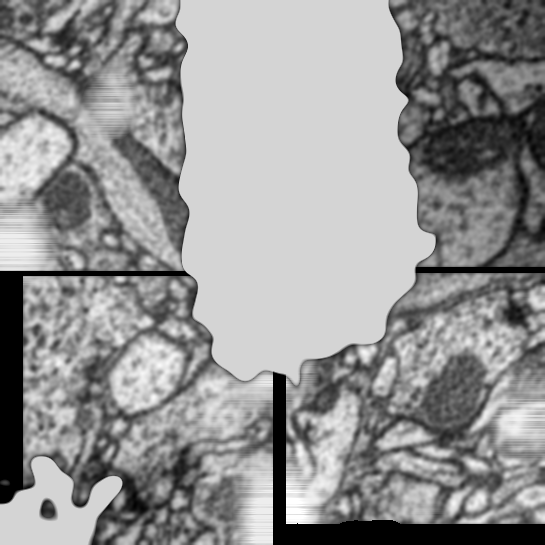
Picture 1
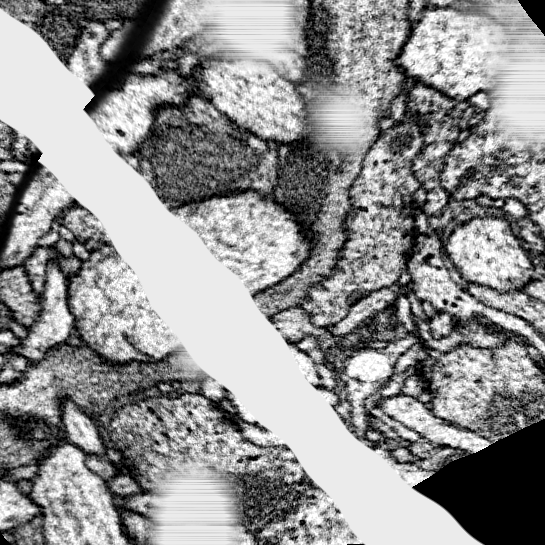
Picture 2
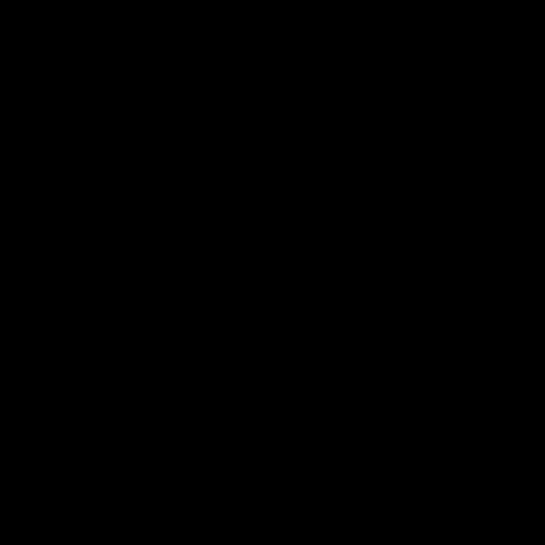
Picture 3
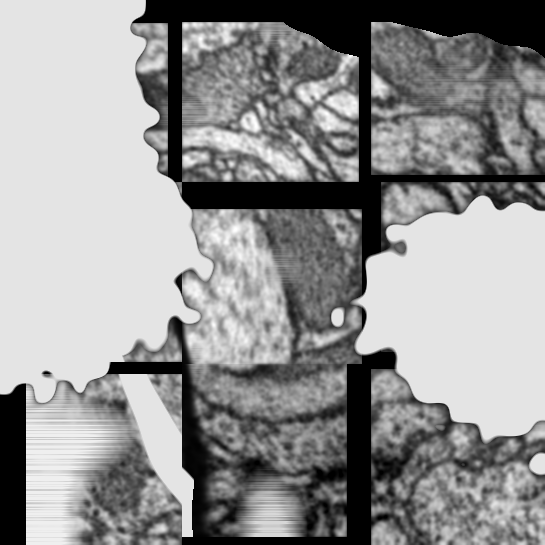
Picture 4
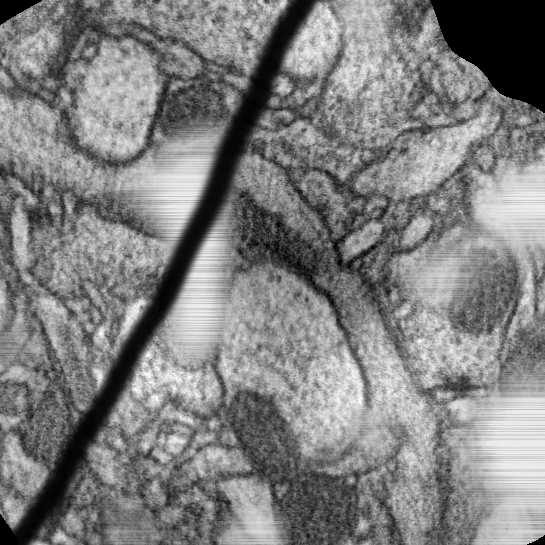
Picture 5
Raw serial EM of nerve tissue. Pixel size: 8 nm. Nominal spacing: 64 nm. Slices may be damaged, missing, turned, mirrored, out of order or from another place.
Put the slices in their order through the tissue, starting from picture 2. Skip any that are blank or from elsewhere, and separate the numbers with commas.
2, 4, 1, 5

